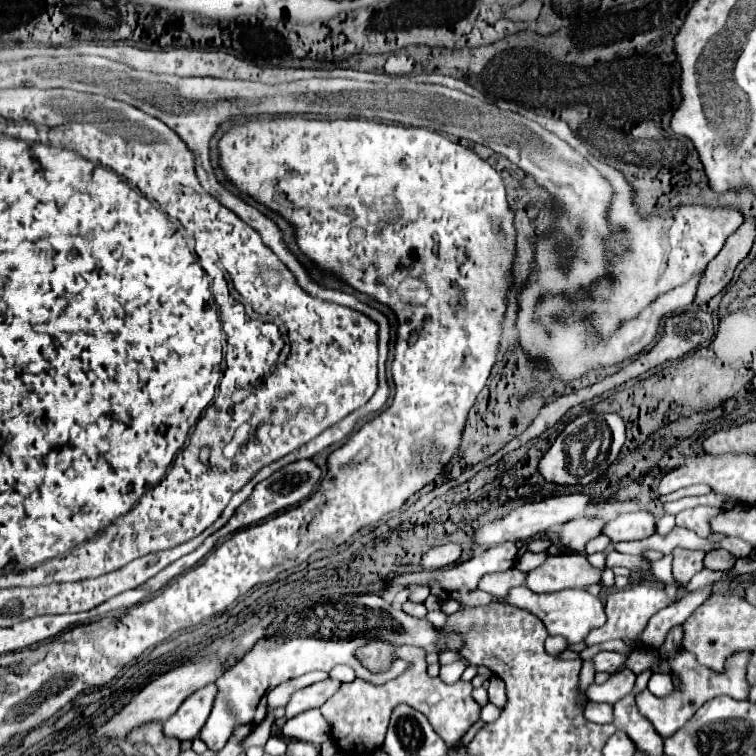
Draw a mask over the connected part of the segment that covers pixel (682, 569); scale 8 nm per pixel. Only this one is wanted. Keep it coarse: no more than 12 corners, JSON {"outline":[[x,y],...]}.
{"outline":[[673,551],[673,577],[689,581],[703,569],[703,551]]}

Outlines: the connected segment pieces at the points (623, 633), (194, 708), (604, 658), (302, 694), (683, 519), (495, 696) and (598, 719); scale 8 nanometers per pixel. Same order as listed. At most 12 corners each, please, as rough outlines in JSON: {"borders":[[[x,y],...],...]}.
{"borders":[[[653,585],[613,589],[607,623],[587,645],[635,639],[651,615],[671,605]],[[217,687],[189,695],[163,723],[163,735],[195,739],[211,713]],[[601,651],[593,657],[595,671],[615,673],[627,653]],[[337,679],[293,693],[285,707],[287,719],[319,709],[339,689]],[[693,507],[677,513],[677,525],[699,537],[711,535],[709,521],[719,507]],[[493,675],[489,701],[503,707],[507,701],[503,679]],[[589,701],[585,717],[593,723],[611,723],[613,705]]]}

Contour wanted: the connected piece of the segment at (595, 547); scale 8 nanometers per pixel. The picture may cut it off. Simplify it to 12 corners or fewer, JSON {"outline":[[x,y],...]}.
{"outline":[[607,535],[587,543],[585,553],[605,551],[611,543]]}

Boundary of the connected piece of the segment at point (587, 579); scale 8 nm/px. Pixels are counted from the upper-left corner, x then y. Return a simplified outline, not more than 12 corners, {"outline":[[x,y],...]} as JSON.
{"outline":[[549,555],[527,575],[535,593],[601,583],[585,555]]}

